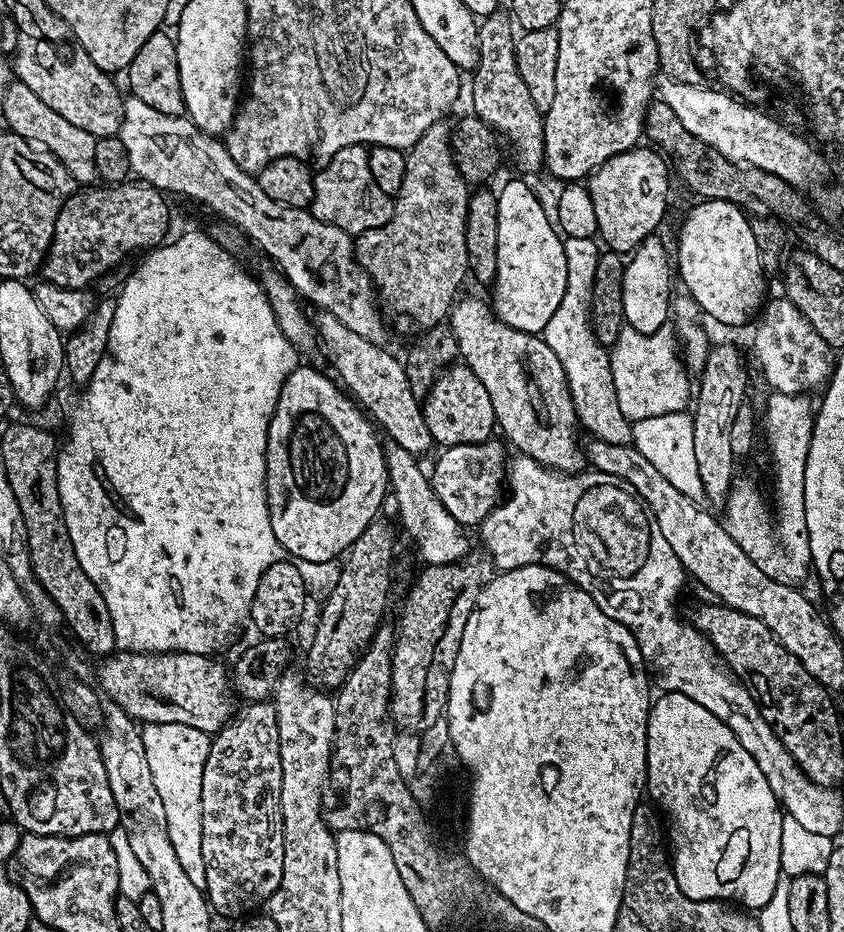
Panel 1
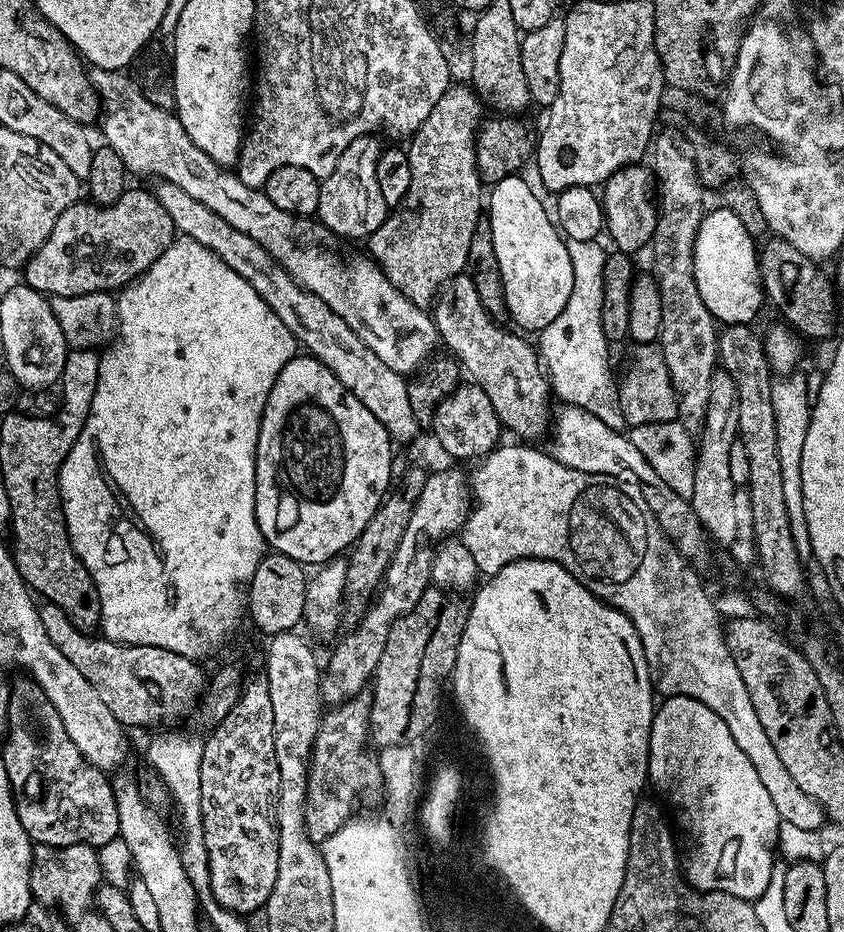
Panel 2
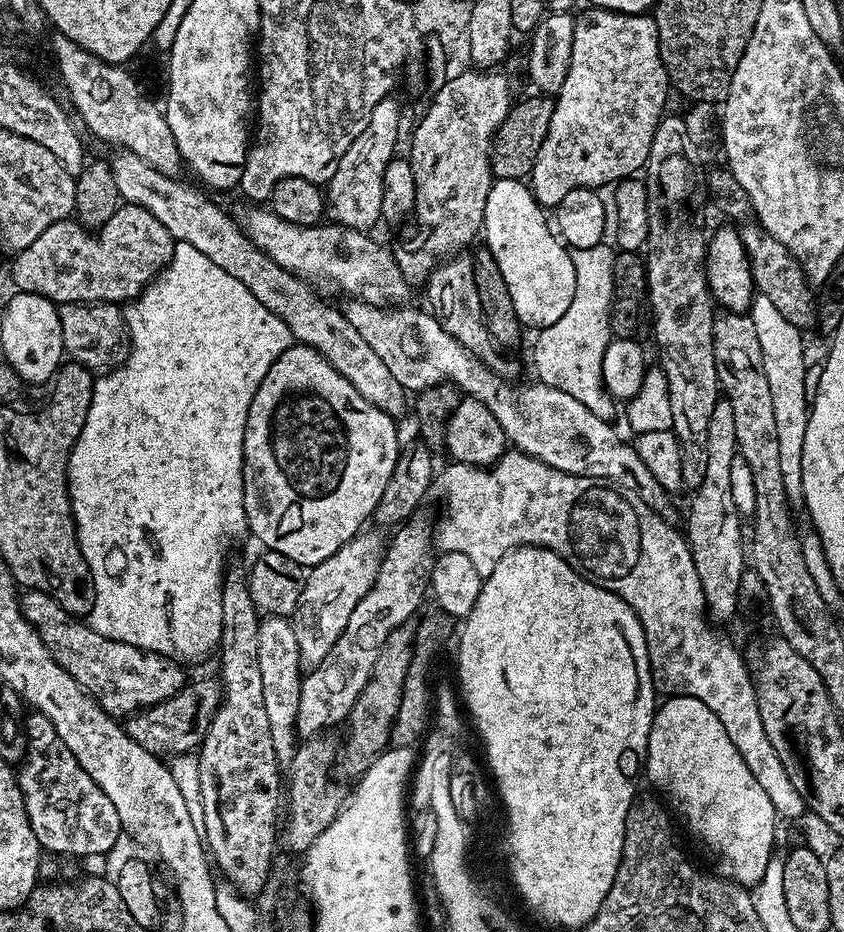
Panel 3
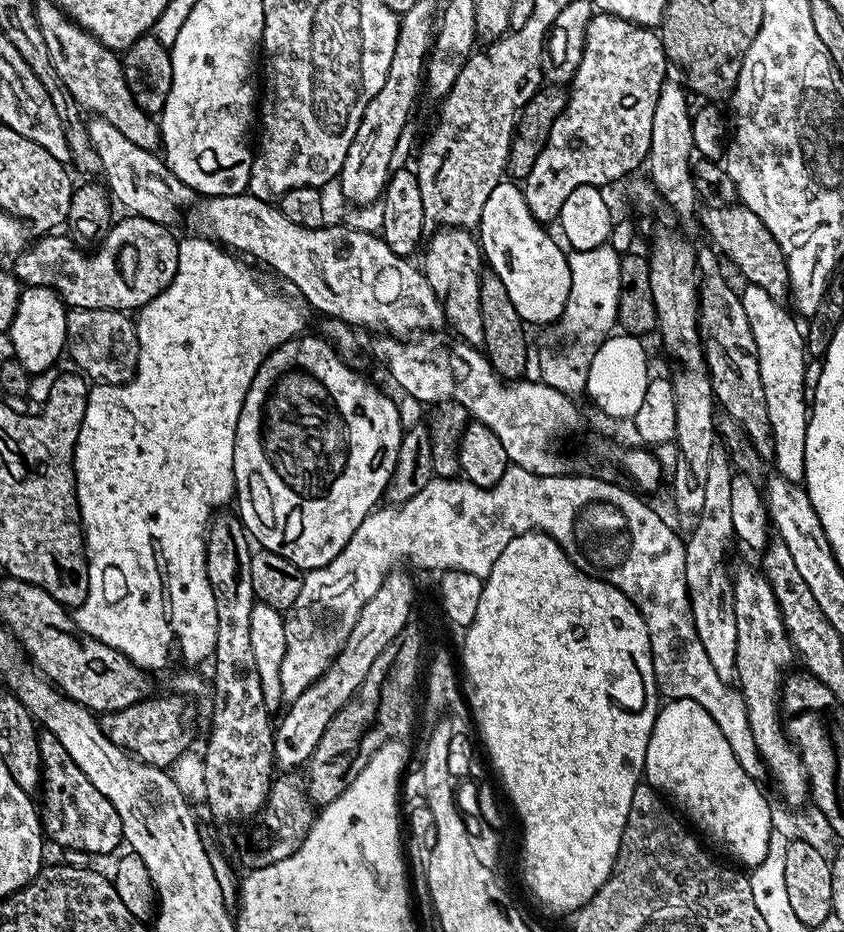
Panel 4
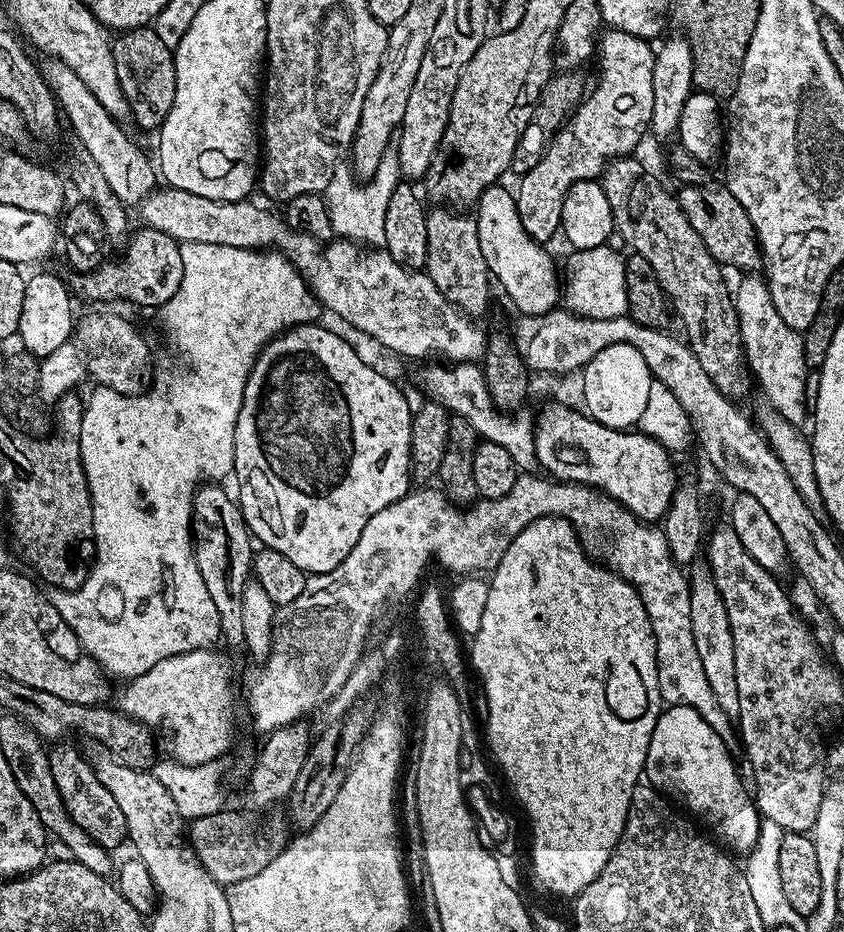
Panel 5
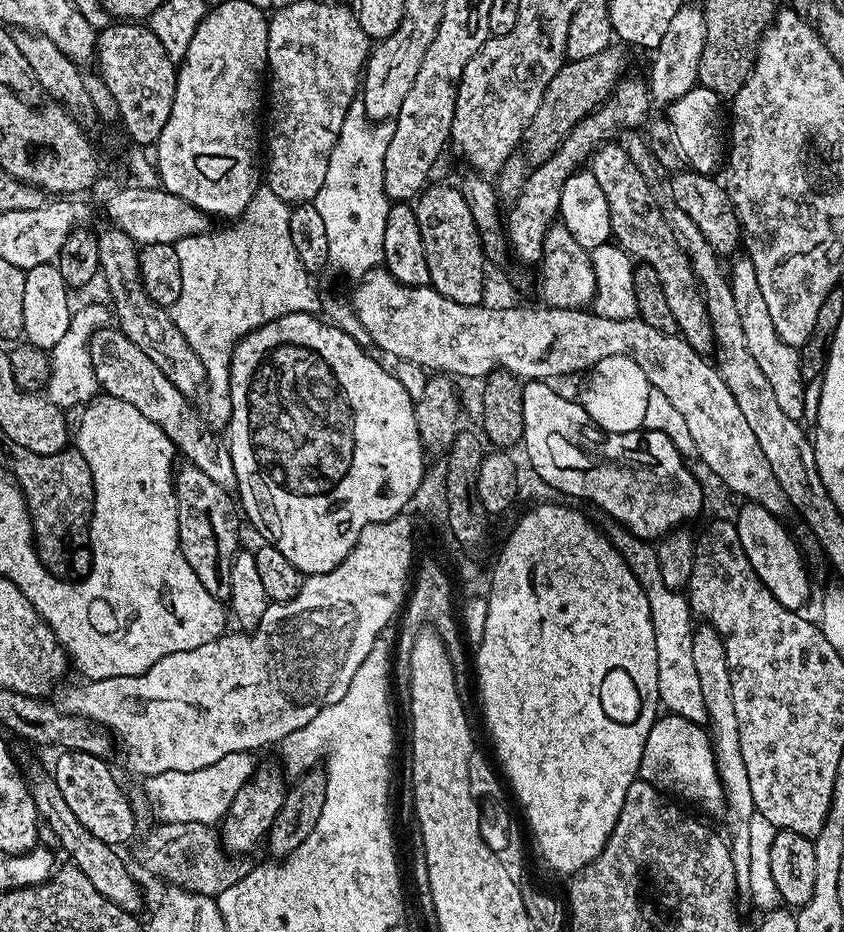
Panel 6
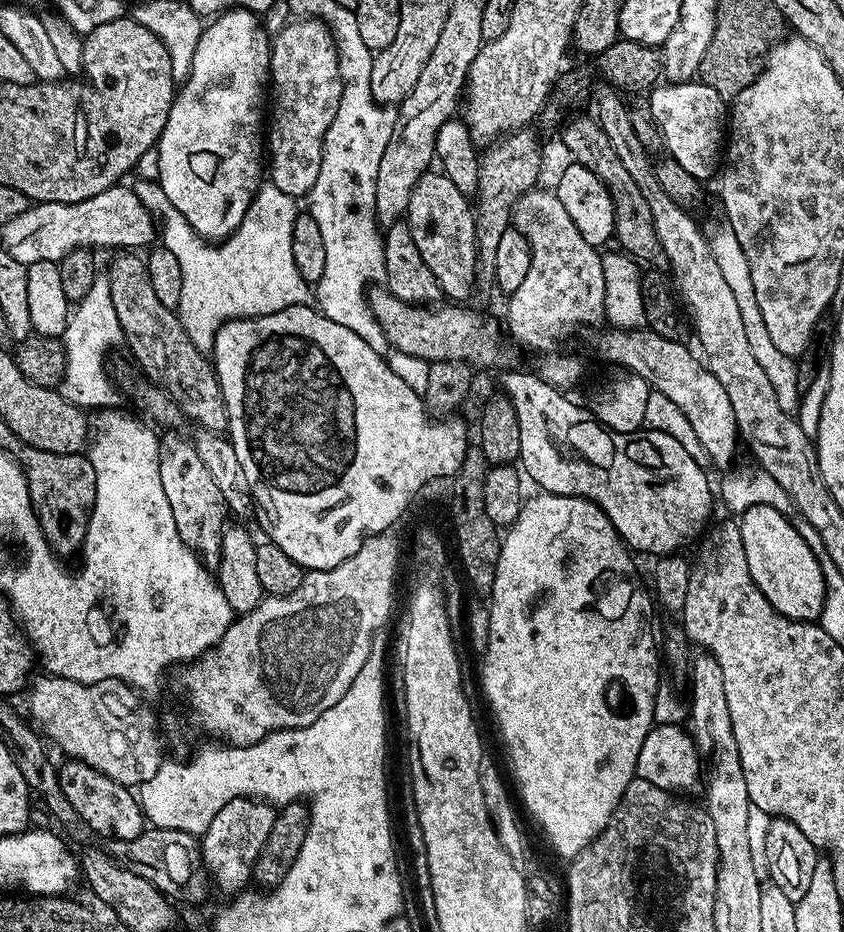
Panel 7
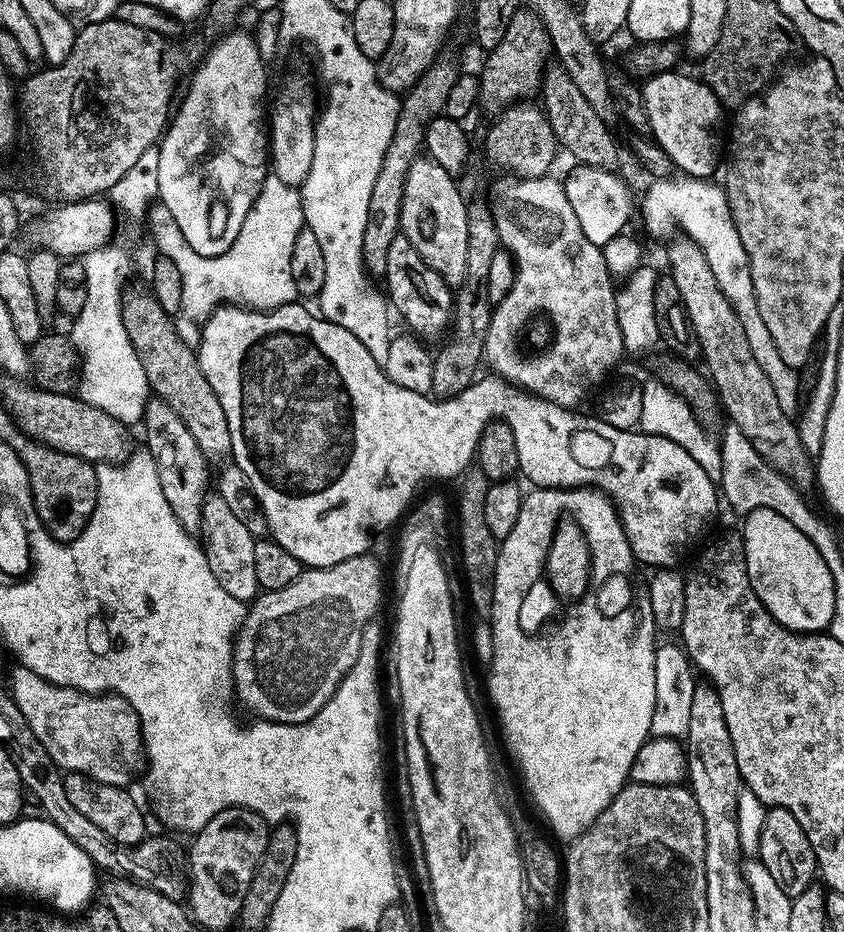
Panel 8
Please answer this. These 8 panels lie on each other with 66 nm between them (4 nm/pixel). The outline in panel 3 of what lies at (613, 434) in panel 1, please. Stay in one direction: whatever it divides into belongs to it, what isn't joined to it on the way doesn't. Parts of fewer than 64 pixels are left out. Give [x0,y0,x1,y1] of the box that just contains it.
[532,242,617,422]

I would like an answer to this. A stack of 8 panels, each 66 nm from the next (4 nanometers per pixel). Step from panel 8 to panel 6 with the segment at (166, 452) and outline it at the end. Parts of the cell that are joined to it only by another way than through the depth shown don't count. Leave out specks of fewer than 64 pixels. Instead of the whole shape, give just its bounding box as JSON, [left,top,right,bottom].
[173,463,240,601]

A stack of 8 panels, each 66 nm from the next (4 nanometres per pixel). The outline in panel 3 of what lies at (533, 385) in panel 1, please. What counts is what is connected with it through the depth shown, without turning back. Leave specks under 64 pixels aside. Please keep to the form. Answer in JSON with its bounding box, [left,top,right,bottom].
[426,254,516,378]

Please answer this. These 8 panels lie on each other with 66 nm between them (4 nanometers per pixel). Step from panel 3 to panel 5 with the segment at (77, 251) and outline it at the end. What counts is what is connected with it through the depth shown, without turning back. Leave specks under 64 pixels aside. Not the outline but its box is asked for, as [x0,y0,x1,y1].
[79,227,182,310]

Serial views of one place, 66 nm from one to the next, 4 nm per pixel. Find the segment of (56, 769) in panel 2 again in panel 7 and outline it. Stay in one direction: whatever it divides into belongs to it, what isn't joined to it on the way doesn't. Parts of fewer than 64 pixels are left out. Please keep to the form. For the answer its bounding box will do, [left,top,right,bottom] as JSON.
[59,758,146,840]

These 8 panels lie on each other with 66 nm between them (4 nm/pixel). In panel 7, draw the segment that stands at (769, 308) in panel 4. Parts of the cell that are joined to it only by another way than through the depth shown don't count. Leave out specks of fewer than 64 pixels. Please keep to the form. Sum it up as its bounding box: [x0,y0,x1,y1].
[710,226,802,413]

